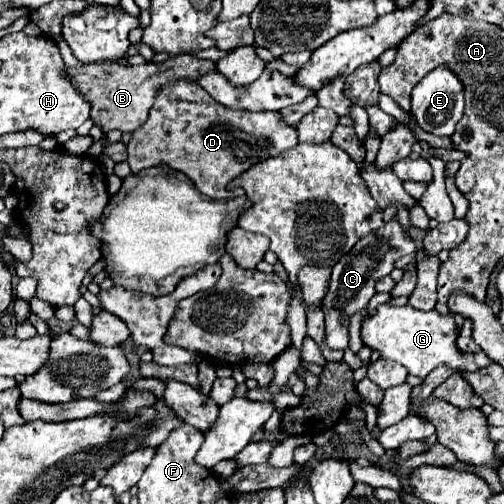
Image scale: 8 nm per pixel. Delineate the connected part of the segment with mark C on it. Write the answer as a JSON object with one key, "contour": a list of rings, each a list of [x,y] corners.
{"contour":[[[394,217],[392,221],[388,221],[382,229],[362,237],[356,245],[354,251],[350,251],[350,255],[346,255],[344,259],[340,259],[334,267],[332,267],[332,277],[330,277],[330,289],[328,295],[324,297],[320,309],[324,313],[324,321],[326,321],[326,337],[324,337],[324,345],[328,349],[346,349],[348,347],[348,325],[350,325],[350,317],[354,313],[360,313],[368,301],[372,299],[372,295],[376,295],[376,281],[380,277],[390,275],[390,271],[394,269],[394,263],[410,253],[416,253],[418,247],[414,243],[414,239],[404,231],[404,227],[398,223],[398,217]]]}

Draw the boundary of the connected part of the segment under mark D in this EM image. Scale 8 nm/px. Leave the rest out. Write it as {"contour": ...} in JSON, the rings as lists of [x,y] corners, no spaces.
{"contour":[[[174,81],[158,93],[148,121],[132,133],[132,141],[128,143],[128,163],[134,173],[140,173],[142,169],[166,163],[176,171],[182,171],[188,175],[196,189],[204,193],[210,199],[230,199],[232,193],[228,191],[228,183],[254,167],[256,163],[276,157],[286,149],[294,149],[298,145],[298,133],[296,127],[288,125],[282,115],[276,111],[238,111],[230,107],[222,107],[222,103],[216,103],[198,83],[188,81]]]}

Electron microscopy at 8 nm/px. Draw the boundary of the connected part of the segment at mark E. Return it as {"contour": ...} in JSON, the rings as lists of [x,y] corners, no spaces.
{"contour":[[[436,67],[434,71],[430,71],[412,91],[412,109],[410,109],[416,119],[418,125],[434,135],[446,135],[450,137],[456,129],[456,123],[462,119],[462,111],[464,111],[464,87],[462,81],[454,75],[454,71],[450,71],[450,67]]]}

